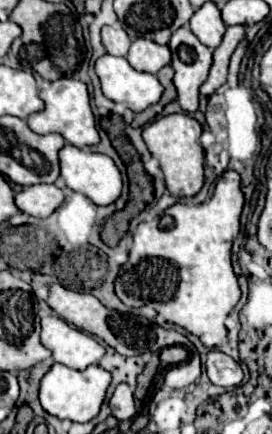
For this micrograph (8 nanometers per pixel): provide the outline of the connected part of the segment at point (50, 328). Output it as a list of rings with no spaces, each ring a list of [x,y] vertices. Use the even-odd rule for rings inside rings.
[[[60,317],[42,319],[42,345],[52,351],[56,363],[78,371],[98,363],[106,353],[104,347],[88,333],[70,327]]]

